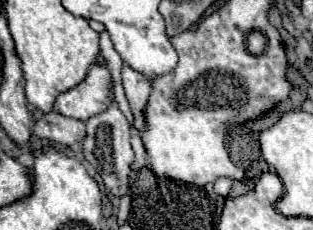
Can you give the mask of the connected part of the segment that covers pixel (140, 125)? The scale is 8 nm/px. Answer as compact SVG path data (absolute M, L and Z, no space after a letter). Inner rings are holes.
M130 66L122 68L122 84L124 84L126 98L130 102L130 110L134 114L134 124L132 126L138 130L138 134L142 134L146 130L144 108L148 104L148 96L150 96L152 84L148 82L148 78L144 78L142 74L134 72Z

